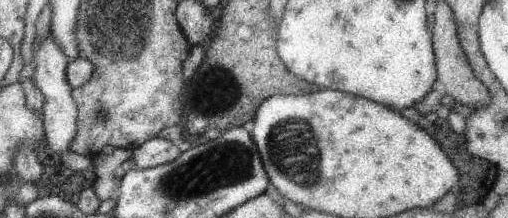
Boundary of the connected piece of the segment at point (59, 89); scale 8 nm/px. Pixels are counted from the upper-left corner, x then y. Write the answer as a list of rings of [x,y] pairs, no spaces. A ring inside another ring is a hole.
[[[50,32],[42,40],[42,44],[36,50],[33,50],[32,65],[34,72],[32,72],[31,77],[34,80],[34,86],[44,96],[44,106],[42,106],[41,114],[43,136],[48,148],[58,156],[69,150],[70,140],[74,138],[74,132],[76,132],[77,108],[76,103],[71,99],[70,85],[66,82],[65,68],[68,63],[66,56],[62,54],[62,48],[58,48],[58,44],[52,40]]]

